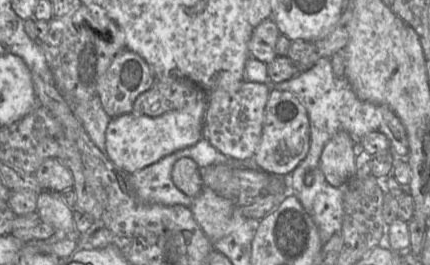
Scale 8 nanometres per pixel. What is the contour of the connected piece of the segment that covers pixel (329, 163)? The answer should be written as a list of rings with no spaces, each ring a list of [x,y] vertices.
[[[339,131],[325,144],[320,168],[326,181],[334,187],[355,176],[355,158],[359,147],[345,131]]]

